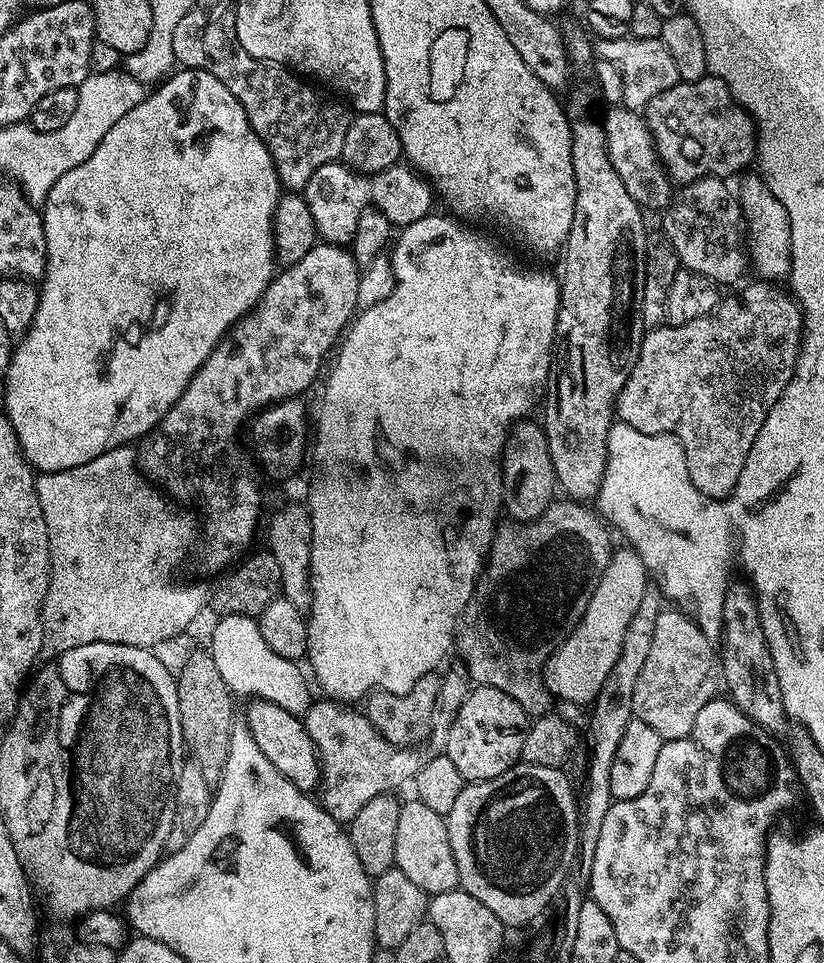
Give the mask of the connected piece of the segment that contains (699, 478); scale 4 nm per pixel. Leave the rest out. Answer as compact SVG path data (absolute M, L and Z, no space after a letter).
M756 283L760 284L748 284L733 296L725 295L716 309L702 318L694 318L685 324L668 324L645 331L644 340L640 344L638 362L634 370L630 370L630 378L616 400L616 415L619 423L634 426L634 430L642 430L642 434L675 435L676 439L684 445L684 452L688 456L688 473L692 479L692 485L712 500L723 500L736 489L736 483L742 474L742 466L746 466L746 458L754 446L754 438L758 438L758 430L762 430L762 422L766 422L774 402L778 402L782 390L786 390L786 386L792 381L796 359L800 356L800 342L804 338L804 314L795 299L785 289L784 293L782 289L776 288L780 286L775 283Z

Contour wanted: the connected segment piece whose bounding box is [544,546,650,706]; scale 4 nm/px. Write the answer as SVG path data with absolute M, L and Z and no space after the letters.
M631 546L623 547L617 547L613 551L610 562L602 574L582 618L576 624L576 629L553 650L544 664L544 686L548 689L549 697L556 699L557 696L558 699L565 700L568 704L591 705L606 680L610 678L610 674L614 670L614 662L618 662L618 656L622 654L622 642L626 638L628 627L634 616L638 614L638 608L642 606L644 595L650 590L650 573L643 557Z

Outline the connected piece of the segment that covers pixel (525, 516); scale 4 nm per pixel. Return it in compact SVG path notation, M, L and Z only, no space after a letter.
M521 422L508 433L504 447L502 467L504 470L504 508L513 521L537 520L558 496L558 485L554 474L554 462L550 462L548 433L536 424Z

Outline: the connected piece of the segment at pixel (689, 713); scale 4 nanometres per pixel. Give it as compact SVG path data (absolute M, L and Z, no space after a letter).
M661 610L654 622L654 643L650 646L650 655L646 658L646 666L642 666L642 674L638 674L638 686L634 686L635 719L646 722L646 726L654 726L660 739L677 740L686 738L694 730L694 718L698 718L698 710L706 706L706 702L717 699L722 688L722 669L717 645L712 645L713 637L703 632L695 620L683 610Z

